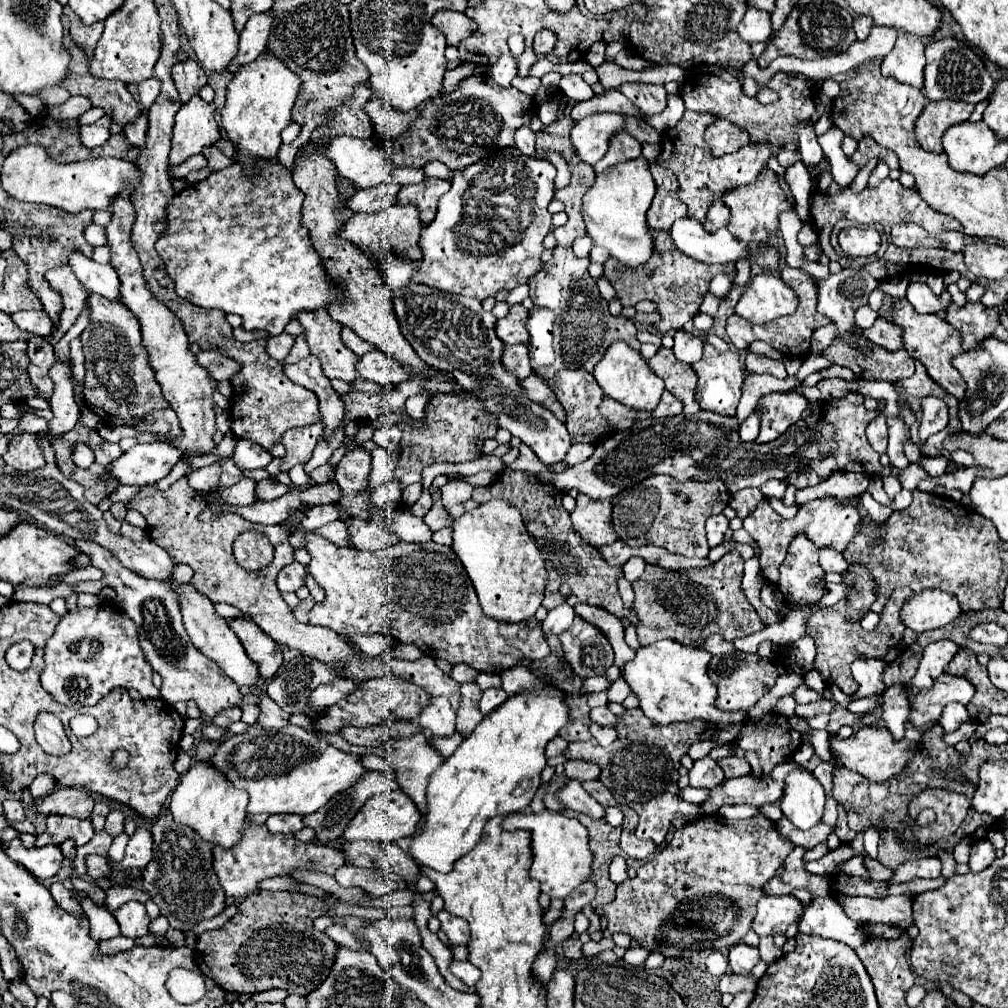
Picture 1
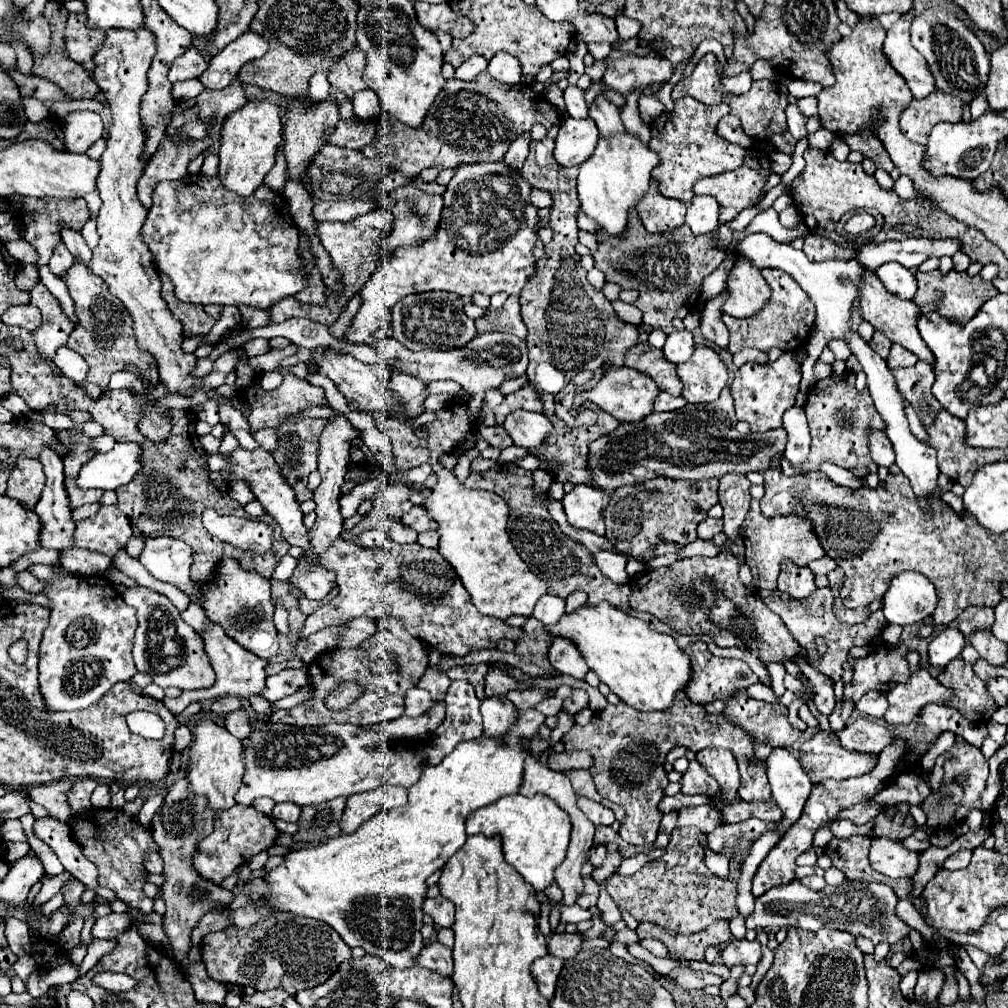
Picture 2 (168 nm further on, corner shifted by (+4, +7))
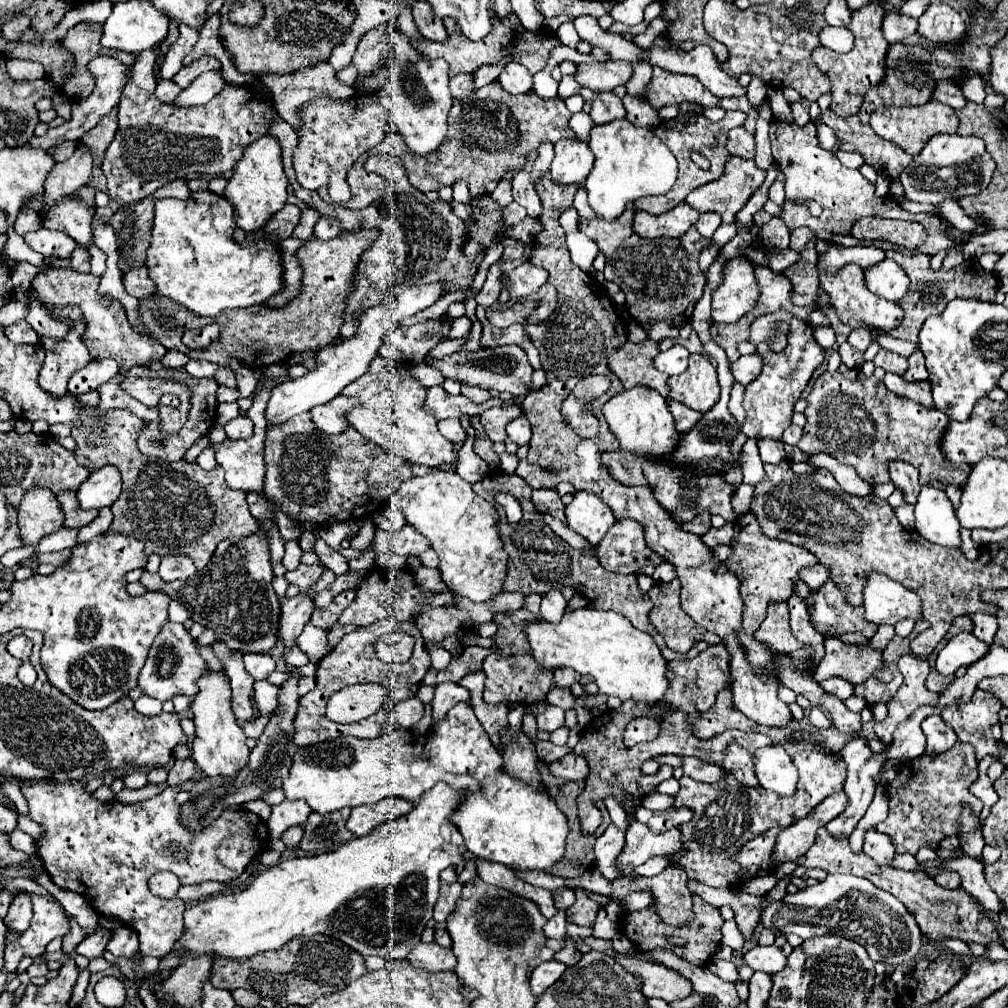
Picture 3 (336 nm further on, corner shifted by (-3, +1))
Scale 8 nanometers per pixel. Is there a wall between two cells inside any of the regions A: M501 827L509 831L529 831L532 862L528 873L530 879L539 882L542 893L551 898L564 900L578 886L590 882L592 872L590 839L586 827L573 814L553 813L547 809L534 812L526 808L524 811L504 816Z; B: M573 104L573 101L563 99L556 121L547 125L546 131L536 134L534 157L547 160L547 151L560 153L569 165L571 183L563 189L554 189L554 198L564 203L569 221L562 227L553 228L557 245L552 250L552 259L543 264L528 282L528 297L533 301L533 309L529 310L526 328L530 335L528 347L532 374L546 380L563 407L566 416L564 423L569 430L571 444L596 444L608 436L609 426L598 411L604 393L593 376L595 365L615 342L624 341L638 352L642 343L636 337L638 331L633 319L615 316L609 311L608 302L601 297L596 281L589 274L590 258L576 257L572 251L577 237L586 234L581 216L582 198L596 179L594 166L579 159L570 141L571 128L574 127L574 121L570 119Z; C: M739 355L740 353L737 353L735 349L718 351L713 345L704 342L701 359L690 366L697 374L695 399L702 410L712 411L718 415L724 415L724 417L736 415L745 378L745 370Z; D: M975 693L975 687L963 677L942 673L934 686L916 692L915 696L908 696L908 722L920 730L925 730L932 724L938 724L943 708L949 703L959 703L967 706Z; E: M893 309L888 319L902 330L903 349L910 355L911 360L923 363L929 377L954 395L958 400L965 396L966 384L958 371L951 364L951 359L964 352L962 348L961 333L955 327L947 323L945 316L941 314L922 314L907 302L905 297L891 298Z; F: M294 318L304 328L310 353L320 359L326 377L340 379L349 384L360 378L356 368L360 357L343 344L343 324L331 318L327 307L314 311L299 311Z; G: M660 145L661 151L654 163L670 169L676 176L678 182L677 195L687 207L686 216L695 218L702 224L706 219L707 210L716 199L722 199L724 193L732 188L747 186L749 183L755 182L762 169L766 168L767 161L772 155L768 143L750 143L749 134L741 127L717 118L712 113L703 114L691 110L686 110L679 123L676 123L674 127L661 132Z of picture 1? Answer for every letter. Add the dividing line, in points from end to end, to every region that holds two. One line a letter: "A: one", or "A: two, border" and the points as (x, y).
A: one
B: one
C: one
D: one
E: one
F: one
G: two, border (718, 118), (706, 127), (703, 135), (713, 154), (718, 156), (732, 152), (749, 143)

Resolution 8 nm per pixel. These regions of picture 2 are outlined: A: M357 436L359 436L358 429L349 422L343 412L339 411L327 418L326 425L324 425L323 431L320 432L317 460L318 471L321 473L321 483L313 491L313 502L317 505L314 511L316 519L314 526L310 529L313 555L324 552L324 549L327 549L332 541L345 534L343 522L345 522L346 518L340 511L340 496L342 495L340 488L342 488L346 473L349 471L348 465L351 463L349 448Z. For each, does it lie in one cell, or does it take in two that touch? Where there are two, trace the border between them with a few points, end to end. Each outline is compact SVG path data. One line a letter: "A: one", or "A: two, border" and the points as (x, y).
A: one

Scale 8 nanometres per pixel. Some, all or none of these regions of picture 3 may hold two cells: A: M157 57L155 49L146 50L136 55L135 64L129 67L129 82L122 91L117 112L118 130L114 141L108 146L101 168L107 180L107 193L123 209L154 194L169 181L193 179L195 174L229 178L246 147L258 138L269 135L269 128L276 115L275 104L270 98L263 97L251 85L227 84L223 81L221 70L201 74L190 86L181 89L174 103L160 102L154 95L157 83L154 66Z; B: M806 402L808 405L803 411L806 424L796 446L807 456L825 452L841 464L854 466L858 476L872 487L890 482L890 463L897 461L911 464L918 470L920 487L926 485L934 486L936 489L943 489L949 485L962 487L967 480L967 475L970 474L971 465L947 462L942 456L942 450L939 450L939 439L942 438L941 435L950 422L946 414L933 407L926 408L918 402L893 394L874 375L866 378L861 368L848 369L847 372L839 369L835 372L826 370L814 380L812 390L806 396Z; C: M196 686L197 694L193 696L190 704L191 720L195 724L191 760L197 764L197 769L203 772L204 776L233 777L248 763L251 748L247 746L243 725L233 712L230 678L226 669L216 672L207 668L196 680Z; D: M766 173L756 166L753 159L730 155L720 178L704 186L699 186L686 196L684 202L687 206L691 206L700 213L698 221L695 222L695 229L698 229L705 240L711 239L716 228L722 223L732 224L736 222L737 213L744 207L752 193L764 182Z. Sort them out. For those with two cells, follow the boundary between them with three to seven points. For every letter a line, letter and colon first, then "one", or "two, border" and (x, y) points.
A: two, border (226, 84), (206, 103), (195, 106), (176, 106), (172, 104)
B: one
C: one
D: two, border (700, 213), (713, 211), (722, 222)

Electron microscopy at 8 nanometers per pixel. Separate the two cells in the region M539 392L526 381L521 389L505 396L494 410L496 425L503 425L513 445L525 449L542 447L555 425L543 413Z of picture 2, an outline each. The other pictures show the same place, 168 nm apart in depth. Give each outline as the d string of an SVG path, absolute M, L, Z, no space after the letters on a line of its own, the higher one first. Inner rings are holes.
M526 381L526 384L521 389L505 396L499 406L496 407L494 410L496 425L504 425L507 415L514 412L515 409L541 412L543 408L544 404L539 397L539 392L537 392L533 384Z
M515 409L514 412L510 412L503 426L513 440L513 445L525 449L542 447L547 436L555 429L555 425L547 419L543 411L526 409Z

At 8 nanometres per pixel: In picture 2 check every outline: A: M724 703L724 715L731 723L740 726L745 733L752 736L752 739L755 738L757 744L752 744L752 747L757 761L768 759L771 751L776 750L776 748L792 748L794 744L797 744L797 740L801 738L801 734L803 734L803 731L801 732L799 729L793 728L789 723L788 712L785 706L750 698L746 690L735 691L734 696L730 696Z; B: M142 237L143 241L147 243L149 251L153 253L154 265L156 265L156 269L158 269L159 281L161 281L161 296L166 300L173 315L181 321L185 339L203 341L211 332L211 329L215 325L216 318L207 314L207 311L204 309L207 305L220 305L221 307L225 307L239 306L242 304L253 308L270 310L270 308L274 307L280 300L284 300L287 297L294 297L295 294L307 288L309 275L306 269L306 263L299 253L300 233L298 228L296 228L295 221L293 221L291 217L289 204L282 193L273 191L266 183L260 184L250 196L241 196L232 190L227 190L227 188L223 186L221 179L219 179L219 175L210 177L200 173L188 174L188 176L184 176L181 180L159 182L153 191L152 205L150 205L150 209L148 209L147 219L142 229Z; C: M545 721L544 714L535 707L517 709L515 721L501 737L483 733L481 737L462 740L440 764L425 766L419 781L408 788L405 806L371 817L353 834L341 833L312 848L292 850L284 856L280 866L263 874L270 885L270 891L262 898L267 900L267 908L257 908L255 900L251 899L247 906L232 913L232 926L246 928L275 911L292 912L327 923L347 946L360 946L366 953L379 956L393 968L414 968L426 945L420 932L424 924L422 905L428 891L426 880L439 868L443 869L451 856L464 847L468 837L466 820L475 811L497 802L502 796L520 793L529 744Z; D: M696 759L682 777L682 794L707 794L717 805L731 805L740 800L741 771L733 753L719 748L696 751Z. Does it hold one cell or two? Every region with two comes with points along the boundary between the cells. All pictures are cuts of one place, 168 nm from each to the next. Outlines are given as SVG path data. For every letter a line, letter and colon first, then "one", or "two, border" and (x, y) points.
A: one
B: two, border (158, 271), (170, 279), (178, 299), (199, 303), (203, 307)
C: one
D: two, border (696, 758), (719, 786), (718, 794), (714, 800)

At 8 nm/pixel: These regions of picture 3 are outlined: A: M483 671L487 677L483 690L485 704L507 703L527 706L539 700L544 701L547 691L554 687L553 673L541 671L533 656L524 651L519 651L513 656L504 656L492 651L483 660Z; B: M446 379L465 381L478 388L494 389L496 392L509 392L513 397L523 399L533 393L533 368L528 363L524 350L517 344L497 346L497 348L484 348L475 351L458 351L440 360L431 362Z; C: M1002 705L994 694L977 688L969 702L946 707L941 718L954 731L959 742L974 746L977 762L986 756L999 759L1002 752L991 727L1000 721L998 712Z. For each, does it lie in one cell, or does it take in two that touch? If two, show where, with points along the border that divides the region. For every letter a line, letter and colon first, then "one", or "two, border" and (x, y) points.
A: one
B: one
C: one

